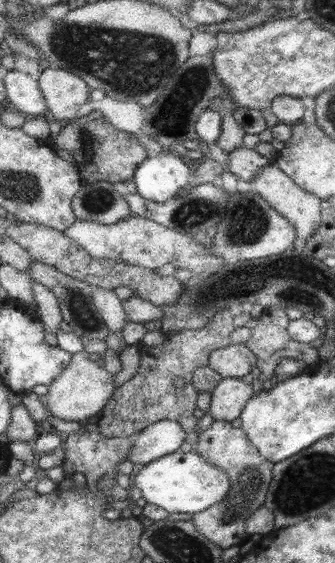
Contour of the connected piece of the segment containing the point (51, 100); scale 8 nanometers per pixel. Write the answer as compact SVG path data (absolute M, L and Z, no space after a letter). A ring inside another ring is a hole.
M42 68L39 81L47 107L55 120L74 121L81 107L90 100L90 85L78 74L66 69Z

